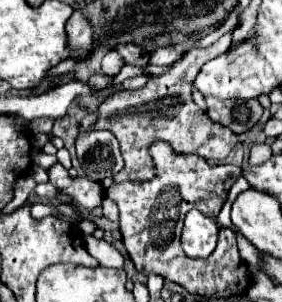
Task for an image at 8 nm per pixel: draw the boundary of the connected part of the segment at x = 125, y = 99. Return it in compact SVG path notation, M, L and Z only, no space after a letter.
M225 33L217 43L199 49L193 47L179 63L175 63L165 75L153 77L143 89L137 91L115 91L99 107L99 119L95 123L95 129L109 129L113 135L119 137L121 143L121 155L125 159L123 171L119 171L113 179L119 181L147 181L155 175L151 157L147 153L147 147L155 139L163 139L171 143L171 147L179 153L193 153L207 161L221 161L225 159L231 149L237 145L239 137L229 131L229 127L223 127L221 123L211 121L195 103L191 97L191 85L199 73L199 69L215 59L217 55L225 53L231 45L231 33Z

